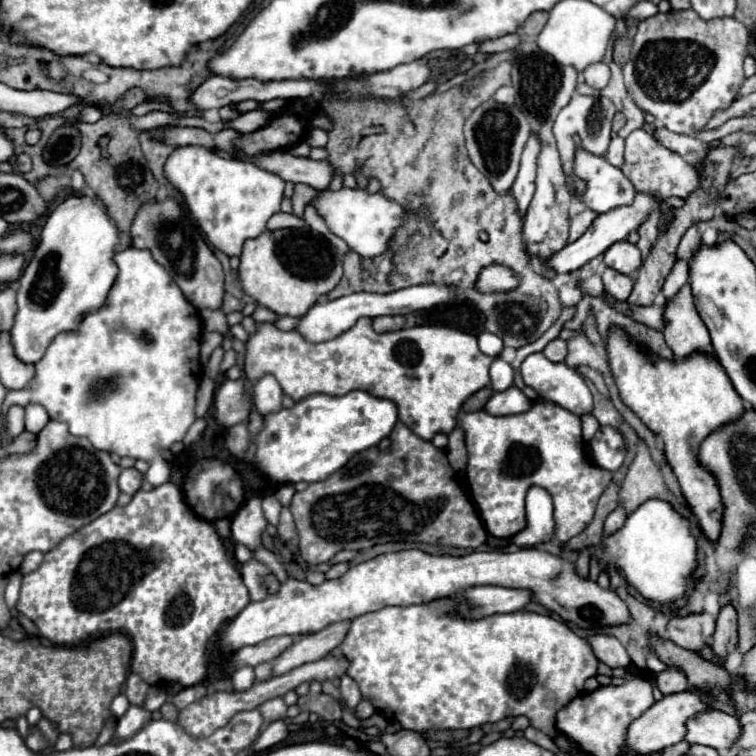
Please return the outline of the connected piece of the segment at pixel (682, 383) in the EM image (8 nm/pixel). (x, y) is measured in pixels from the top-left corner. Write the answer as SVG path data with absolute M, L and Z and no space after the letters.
M612 327L608 335L608 363L618 383L622 401L664 441L666 461L672 467L686 501L698 517L704 535L712 543L718 541L718 533L722 531L722 497L714 475L698 465L698 445L702 443L702 437L714 433L718 425L738 421L738 417L742 417L742 409L746 409L726 371L720 363L702 353L676 361L664 361L656 355L642 353L618 327Z

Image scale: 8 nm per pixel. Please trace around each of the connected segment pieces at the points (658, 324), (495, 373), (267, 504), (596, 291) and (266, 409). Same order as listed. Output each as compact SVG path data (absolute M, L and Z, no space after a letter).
M662 295L650 307L630 307L628 303L622 303L622 305L616 305L616 309L622 311L622 313L632 315L640 323L644 323L646 327L652 327L652 329L656 329L660 333L664 331L664 311L666 311L666 305L664 305L664 297Z
M496 359L490 367L490 387L494 393L502 393L508 387L512 387L512 379L514 379L514 369L504 361L504 359Z
M268 495L268 497L262 499L262 509L264 509L264 517L268 519L268 523L278 525L278 515L280 515L282 505L274 495Z
M598 273L592 275L592 277L586 279L586 281L578 281L578 287L580 287L584 293L588 293L588 295L600 295L600 297L602 297L602 279L600 279Z
M272 375L262 377L256 385L254 385L254 409L260 415L270 415L276 413L278 409L282 409L282 387L278 385L278 381Z

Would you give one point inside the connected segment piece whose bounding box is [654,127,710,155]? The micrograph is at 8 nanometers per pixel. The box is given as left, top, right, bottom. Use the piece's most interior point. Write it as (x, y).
(681, 144)

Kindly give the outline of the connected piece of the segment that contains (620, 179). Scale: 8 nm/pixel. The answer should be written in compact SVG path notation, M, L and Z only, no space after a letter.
M584 149L576 151L576 175L588 181L586 195L582 203L596 213L608 213L622 205L632 205L638 191L632 181L622 173L622 169L610 165L608 161L590 155Z

